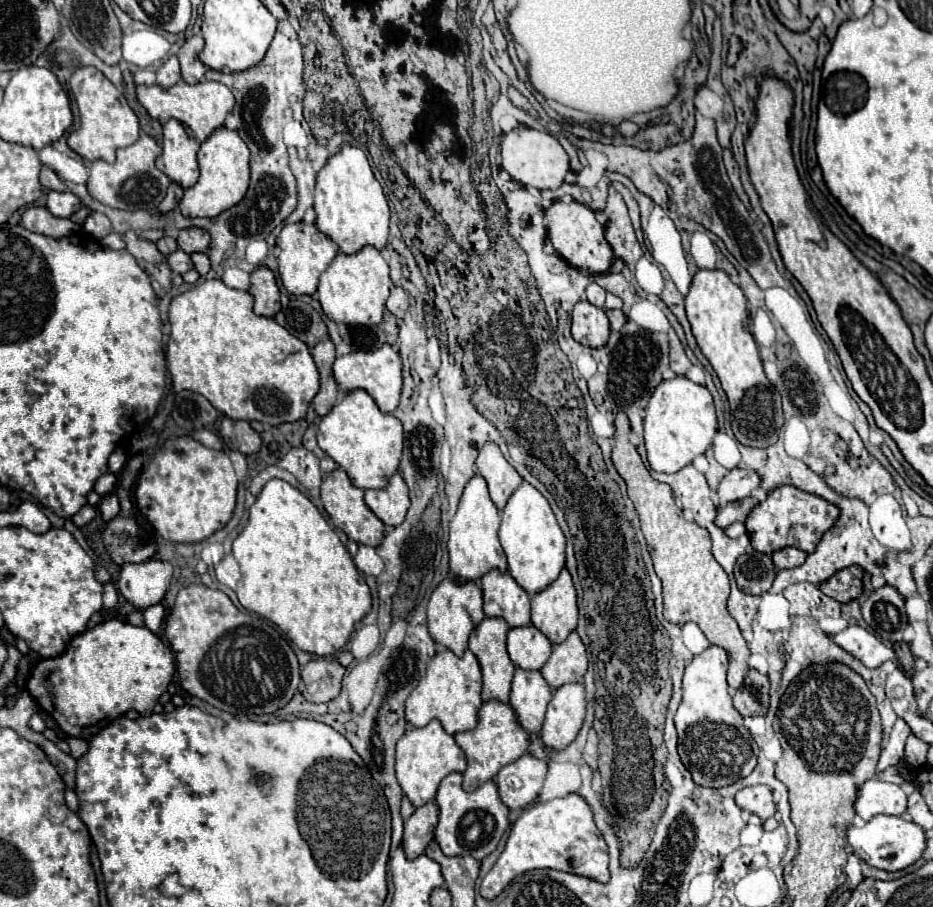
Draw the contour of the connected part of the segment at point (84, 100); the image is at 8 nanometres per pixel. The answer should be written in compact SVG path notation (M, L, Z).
M80 66L68 80L68 86L76 98L80 110L80 130L68 136L68 146L84 160L116 160L116 150L130 146L138 140L138 118L128 106L124 94L94 66Z

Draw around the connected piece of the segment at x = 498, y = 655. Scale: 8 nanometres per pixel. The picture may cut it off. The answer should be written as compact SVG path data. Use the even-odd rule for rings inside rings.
M484 618L470 634L470 652L478 658L482 668L482 700L508 702L514 664L506 652L508 624L502 618Z

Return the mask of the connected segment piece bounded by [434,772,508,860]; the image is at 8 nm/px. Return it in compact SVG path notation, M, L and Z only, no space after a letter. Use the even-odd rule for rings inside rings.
M458 772L448 774L438 786L436 804L440 808L440 816L438 816L440 820L438 820L434 838L446 856L474 856L476 860L482 860L486 854L490 854L496 848L498 840L508 830L508 808L500 802L500 796L498 796L494 782L486 782L480 788L476 788L474 792L464 792L462 790L462 774L458 774ZM468 812L486 812L494 818L494 832L488 836L486 844L480 844L480 838L478 838L478 842L466 838L466 830L462 830L462 818Z

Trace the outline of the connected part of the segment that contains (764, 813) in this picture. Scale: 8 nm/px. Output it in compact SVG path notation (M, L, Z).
M764 784L740 790L736 794L736 806L750 814L756 814L760 820L768 820L776 812L776 806L772 802L772 792Z

